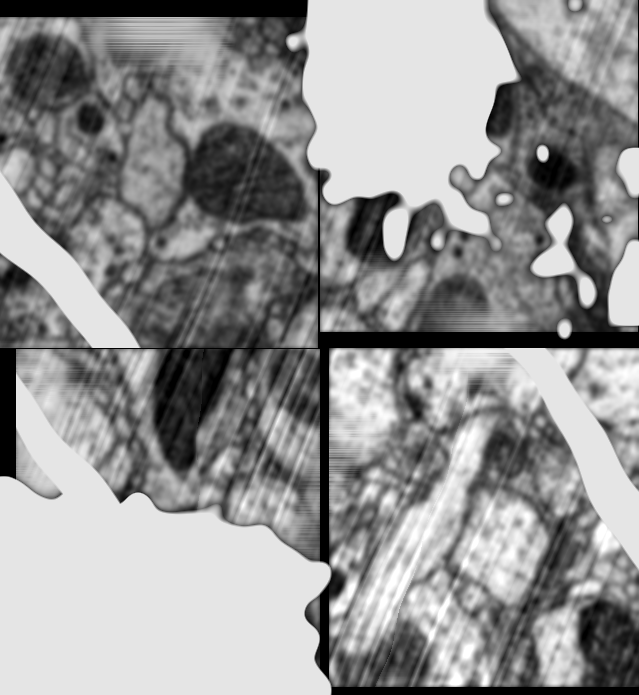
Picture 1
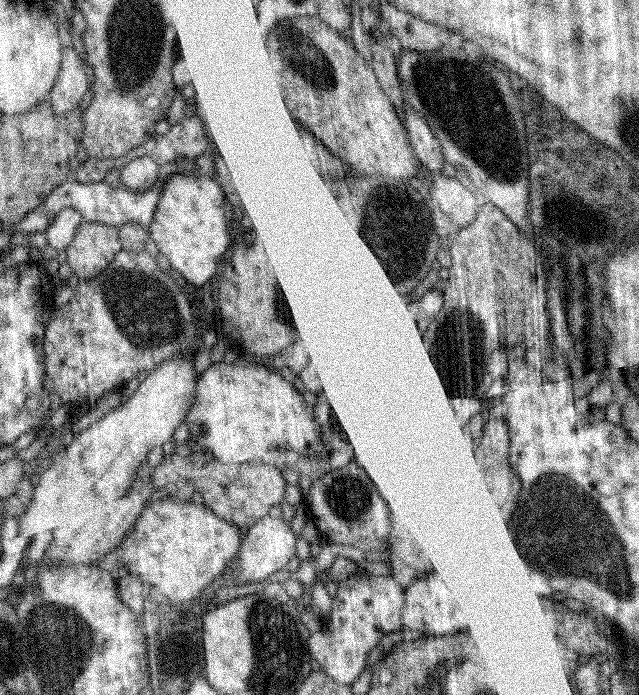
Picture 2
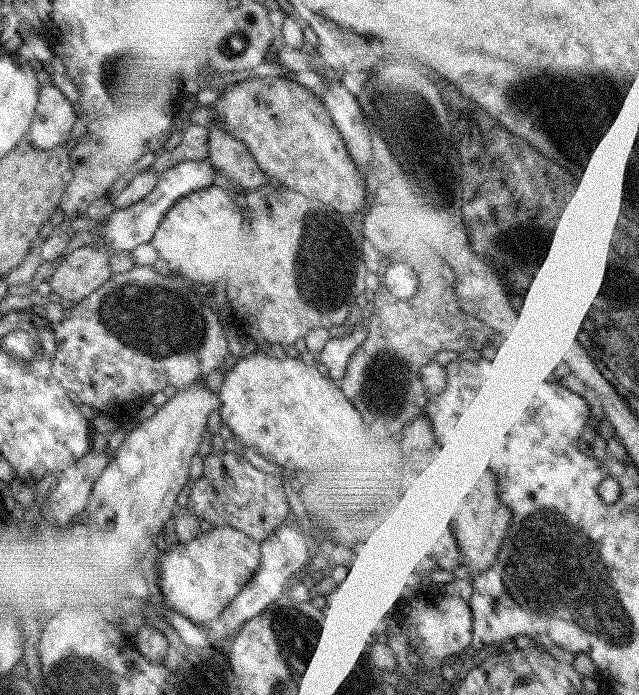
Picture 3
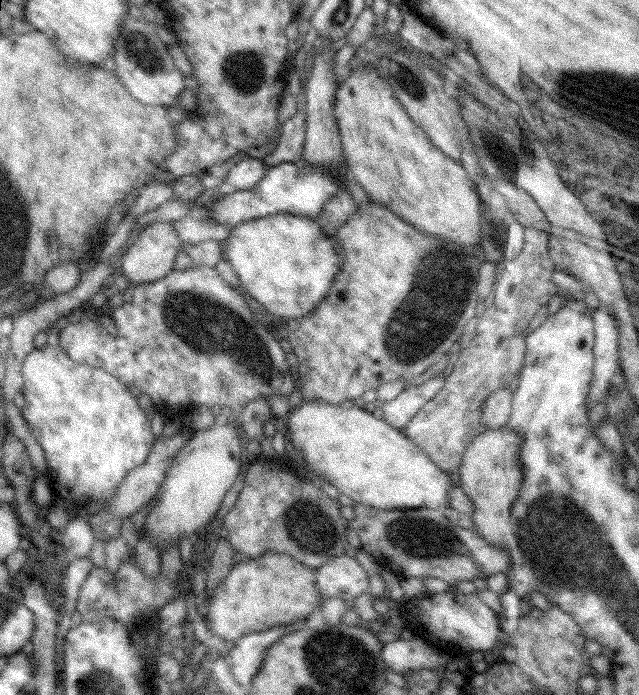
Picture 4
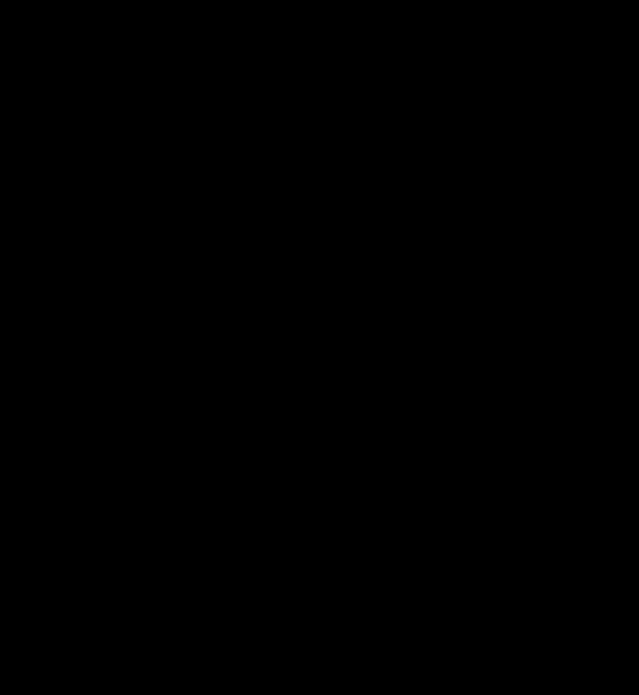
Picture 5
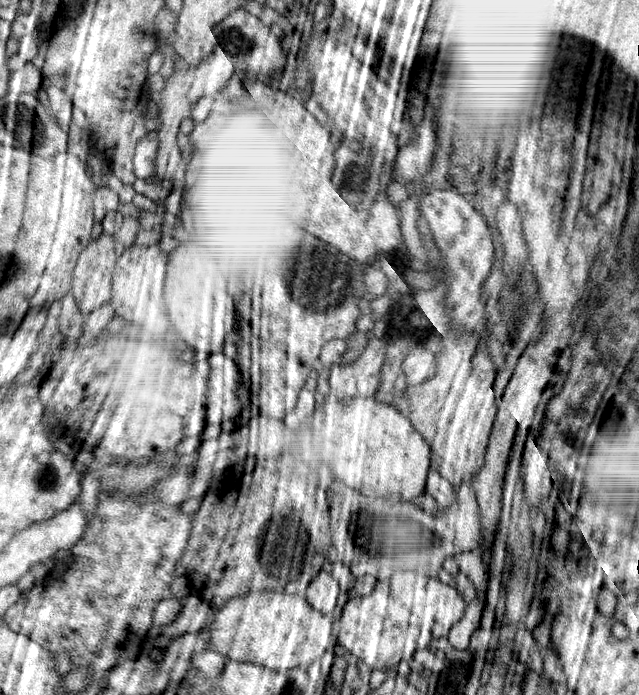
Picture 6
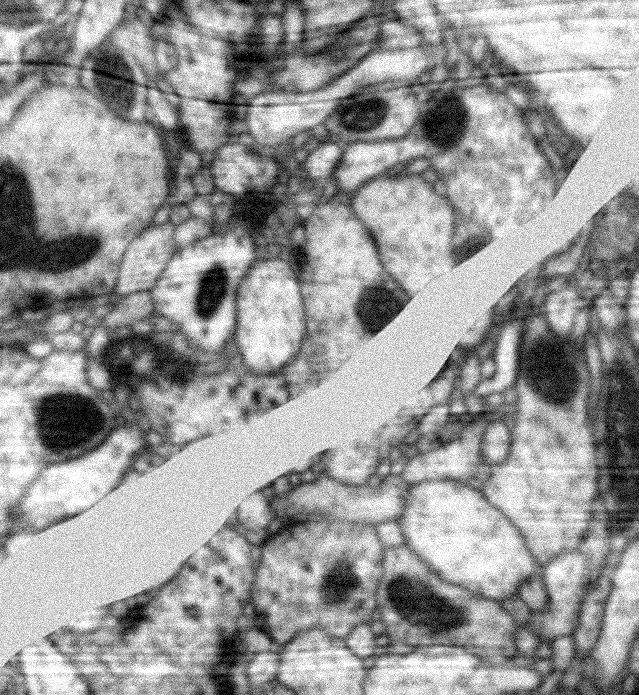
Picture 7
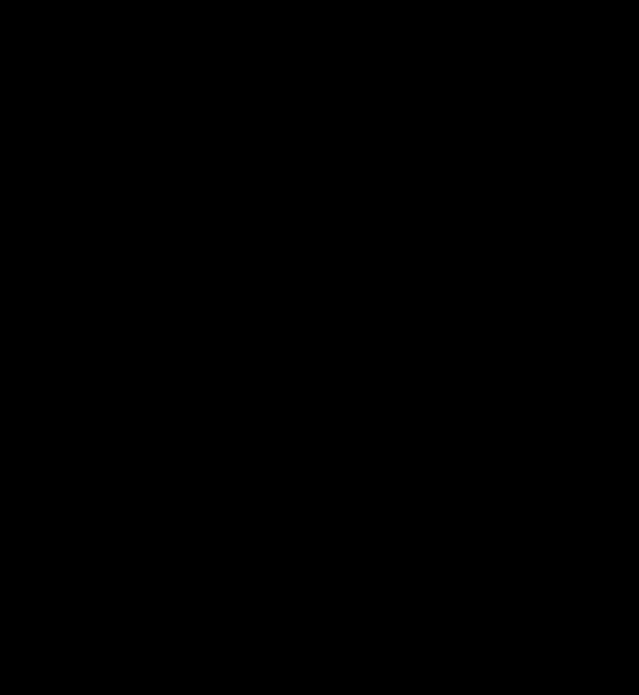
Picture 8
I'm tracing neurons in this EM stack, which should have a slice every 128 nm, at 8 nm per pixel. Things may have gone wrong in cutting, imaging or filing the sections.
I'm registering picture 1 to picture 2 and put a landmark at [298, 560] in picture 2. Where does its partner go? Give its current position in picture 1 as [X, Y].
[29, 197]

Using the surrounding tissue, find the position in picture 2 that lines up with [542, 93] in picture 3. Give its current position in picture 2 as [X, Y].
[603, 90]

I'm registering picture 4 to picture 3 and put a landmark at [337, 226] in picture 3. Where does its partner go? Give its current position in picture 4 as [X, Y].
[452, 259]

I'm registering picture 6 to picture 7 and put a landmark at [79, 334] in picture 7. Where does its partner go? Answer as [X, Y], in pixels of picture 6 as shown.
[38, 368]

